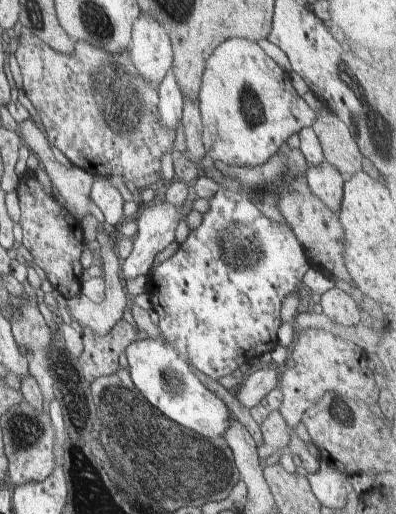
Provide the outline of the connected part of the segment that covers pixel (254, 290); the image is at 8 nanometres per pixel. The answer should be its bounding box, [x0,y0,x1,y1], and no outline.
[124,188,310,437]

